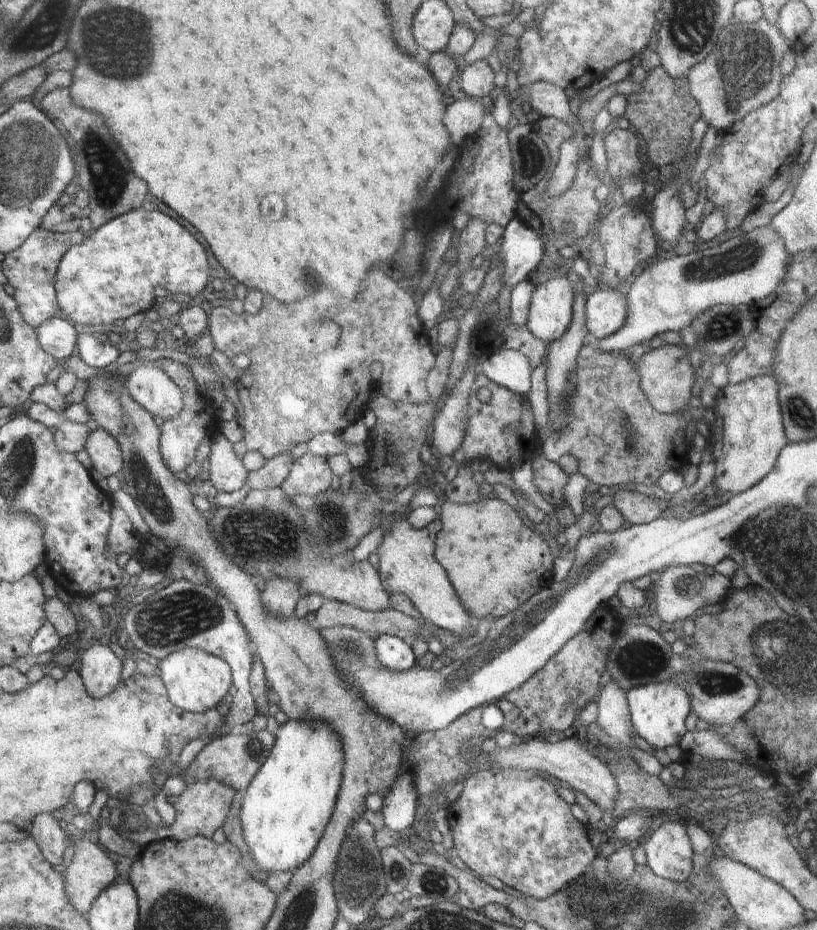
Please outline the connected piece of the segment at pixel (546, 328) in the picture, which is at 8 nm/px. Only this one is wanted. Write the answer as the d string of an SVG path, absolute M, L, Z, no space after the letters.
M572 276L550 278L537 284L532 292L526 327L530 333L547 344L562 338L574 316Z

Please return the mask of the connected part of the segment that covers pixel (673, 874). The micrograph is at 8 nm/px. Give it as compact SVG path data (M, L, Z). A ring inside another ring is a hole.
M664 822L639 841L646 854L647 866L655 876L681 882L692 874L691 842L682 824Z

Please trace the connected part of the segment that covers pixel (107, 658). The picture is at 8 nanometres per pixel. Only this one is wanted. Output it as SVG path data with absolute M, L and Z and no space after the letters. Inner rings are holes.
M94 644L80 658L81 678L94 698L103 698L117 690L127 669L109 646Z

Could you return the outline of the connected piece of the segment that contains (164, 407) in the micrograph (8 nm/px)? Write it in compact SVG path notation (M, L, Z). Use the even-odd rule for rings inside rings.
M144 361L128 376L126 384L130 396L153 418L172 420L182 410L180 388L161 370L158 363Z

